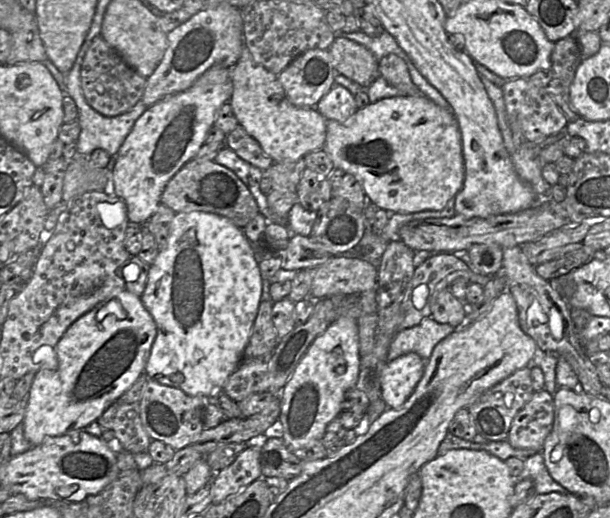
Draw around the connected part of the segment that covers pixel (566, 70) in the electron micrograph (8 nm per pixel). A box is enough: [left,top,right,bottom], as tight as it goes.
[527,36,581,122]

